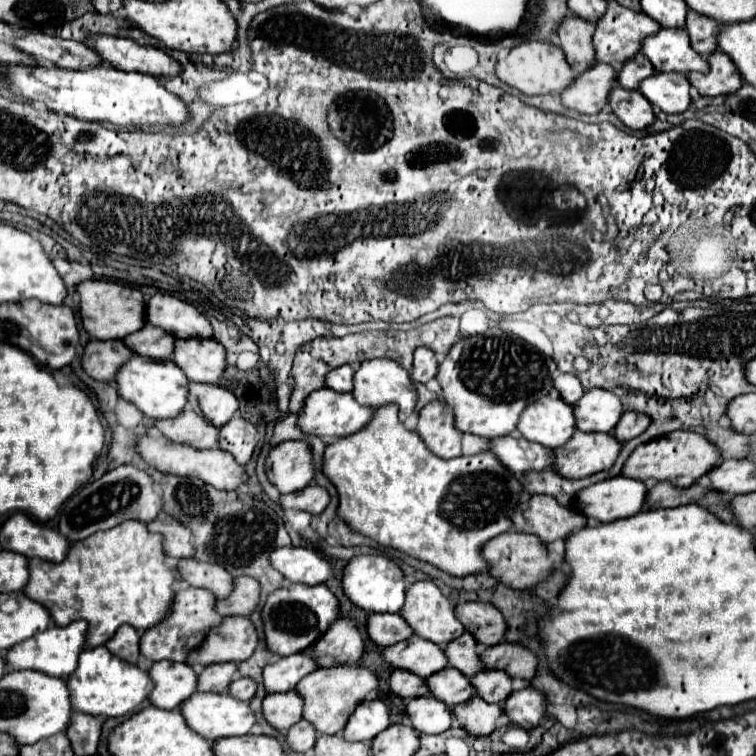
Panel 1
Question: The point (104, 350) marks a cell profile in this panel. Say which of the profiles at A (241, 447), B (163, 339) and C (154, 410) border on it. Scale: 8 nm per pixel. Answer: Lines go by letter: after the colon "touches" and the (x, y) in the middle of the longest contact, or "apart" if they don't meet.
A: apart
B: touches (127, 346)
C: touches (121, 365)

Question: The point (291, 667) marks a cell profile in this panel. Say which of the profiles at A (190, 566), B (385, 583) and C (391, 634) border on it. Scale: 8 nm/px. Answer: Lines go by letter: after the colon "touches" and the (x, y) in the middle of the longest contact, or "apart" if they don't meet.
A: apart
B: apart
C: apart

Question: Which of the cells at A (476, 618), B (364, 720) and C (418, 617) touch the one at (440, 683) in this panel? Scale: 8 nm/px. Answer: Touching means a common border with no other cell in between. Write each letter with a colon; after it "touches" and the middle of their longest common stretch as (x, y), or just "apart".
A: apart
B: apart
C: apart

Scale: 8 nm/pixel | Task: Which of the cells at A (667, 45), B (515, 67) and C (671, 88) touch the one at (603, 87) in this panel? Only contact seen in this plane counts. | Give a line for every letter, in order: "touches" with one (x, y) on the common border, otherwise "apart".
A: apart
B: touches (571, 84)
C: apart

